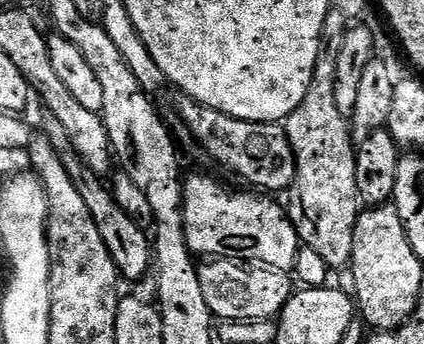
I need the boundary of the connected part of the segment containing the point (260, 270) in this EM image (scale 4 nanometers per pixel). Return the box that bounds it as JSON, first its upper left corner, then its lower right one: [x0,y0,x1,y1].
[198,259,295,323]

